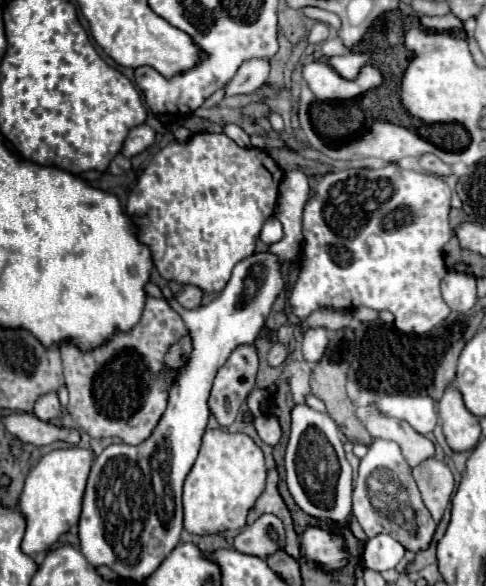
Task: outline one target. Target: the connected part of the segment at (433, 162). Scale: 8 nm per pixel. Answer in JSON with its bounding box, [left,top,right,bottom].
[418,154,450,176]

